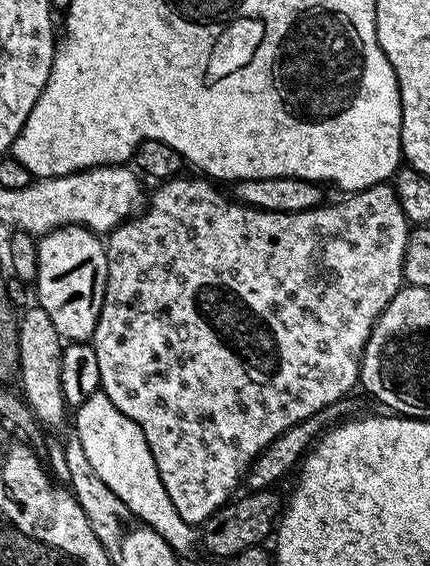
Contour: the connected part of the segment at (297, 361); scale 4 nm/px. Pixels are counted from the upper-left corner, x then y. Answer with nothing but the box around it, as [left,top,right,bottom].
[92,179,411,526]

